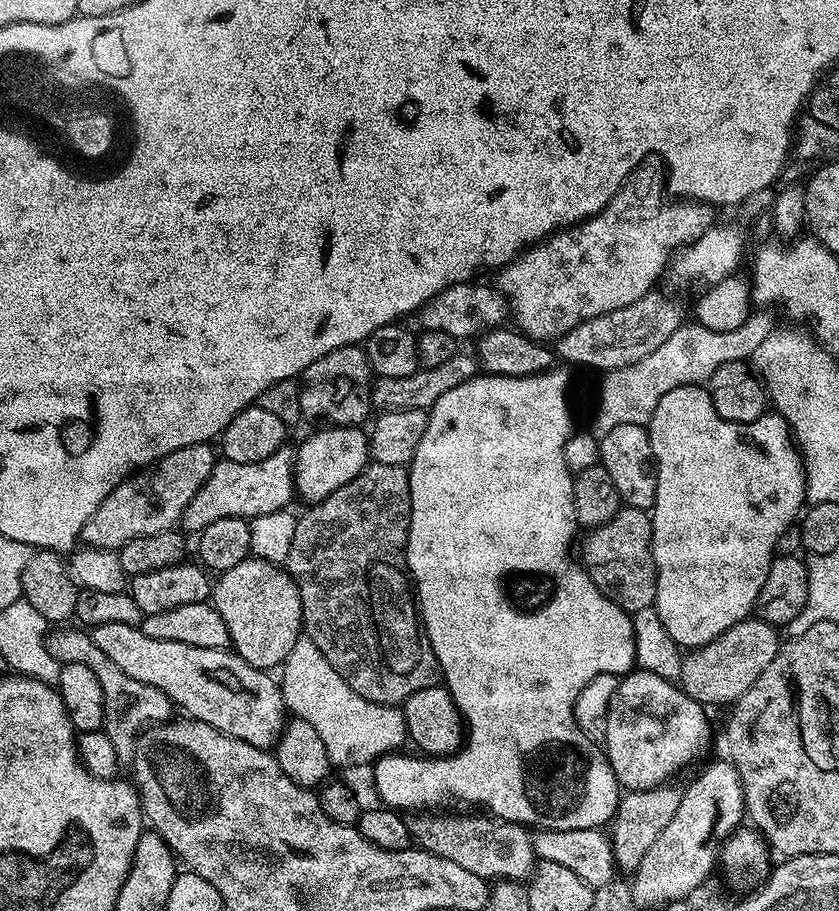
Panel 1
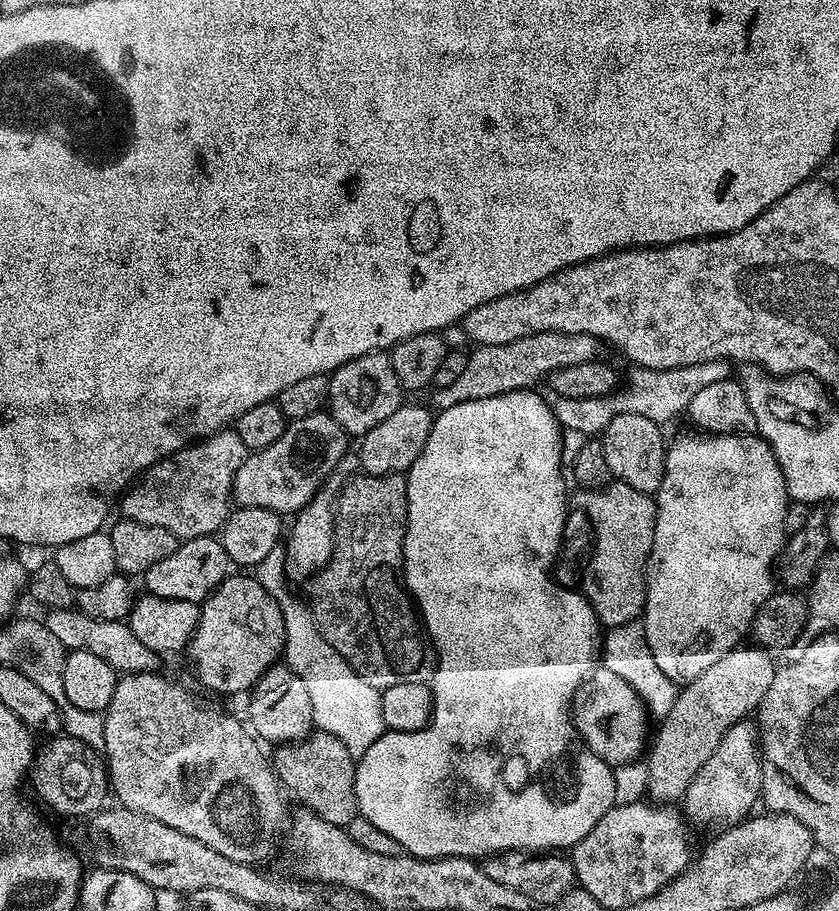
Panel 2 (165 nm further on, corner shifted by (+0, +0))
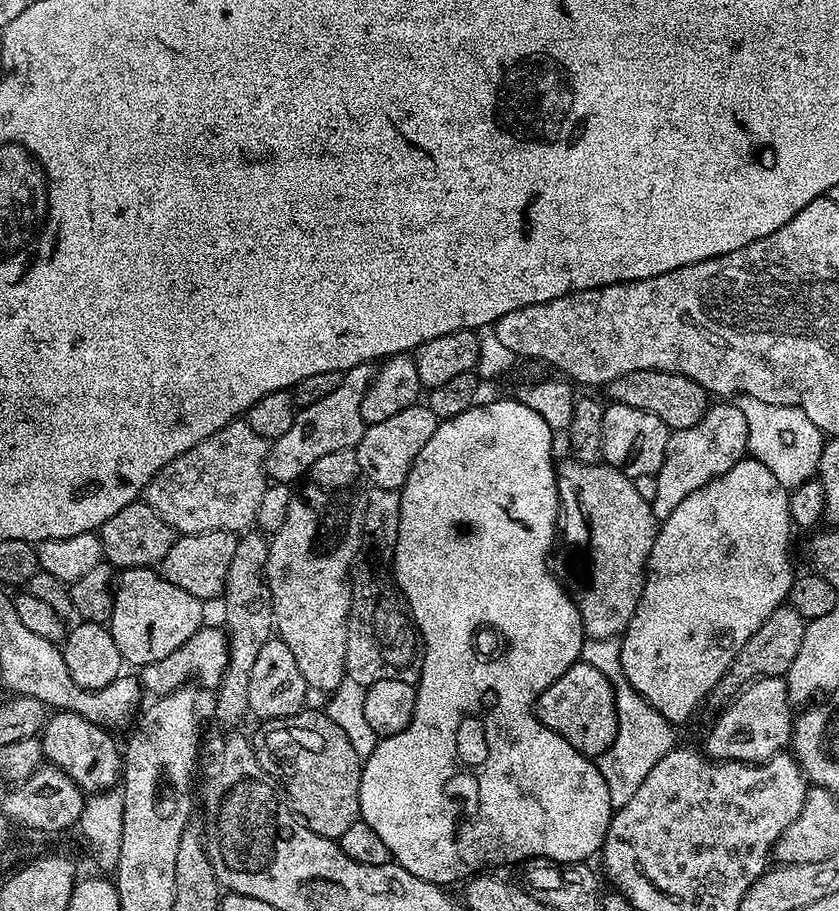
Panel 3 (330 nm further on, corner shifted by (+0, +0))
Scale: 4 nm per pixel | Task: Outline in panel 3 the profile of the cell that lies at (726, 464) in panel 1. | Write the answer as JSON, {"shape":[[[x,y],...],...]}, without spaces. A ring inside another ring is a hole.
{"shape":[[[745,458],[730,466],[726,474],[694,490],[690,498],[682,498],[682,502],[678,502],[678,506],[674,506],[674,510],[659,525],[656,541],[648,559],[648,576],[644,579],[642,598],[638,602],[638,610],[634,610],[634,618],[630,618],[630,626],[620,640],[620,653],[622,670],[630,686],[634,686],[634,690],[638,690],[638,694],[642,694],[642,698],[646,698],[646,702],[650,702],[650,706],[654,706],[654,710],[658,710],[658,714],[662,714],[662,718],[666,718],[674,726],[686,723],[695,714],[696,707],[708,695],[711,697],[715,693],[717,684],[727,674],[738,650],[746,646],[750,634],[754,634],[754,630],[758,630],[758,626],[762,626],[762,622],[766,622],[766,618],[770,618],[770,614],[774,614],[774,610],[778,610],[787,601],[794,579],[792,560],[788,557],[788,539],[791,538],[792,532],[794,533],[788,509],[788,493],[789,489],[784,488],[782,482],[778,482],[778,478],[774,478],[774,474],[770,474],[770,470],[762,466],[762,462]]]}

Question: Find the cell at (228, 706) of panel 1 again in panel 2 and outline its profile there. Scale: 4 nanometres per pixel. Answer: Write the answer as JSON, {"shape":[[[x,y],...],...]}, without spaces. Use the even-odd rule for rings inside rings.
{"shape":[[[75,606],[53,608],[47,615],[46,623],[50,634],[54,634],[54,638],[58,638],[58,642],[62,642],[62,646],[68,652],[90,650],[90,654],[98,654],[98,658],[110,662],[110,666],[117,674],[156,672],[159,669],[161,657],[152,652],[150,646],[138,642],[134,630],[130,630],[130,626],[123,620],[102,622],[98,618],[90,618],[86,614],[82,614],[80,609]]]}

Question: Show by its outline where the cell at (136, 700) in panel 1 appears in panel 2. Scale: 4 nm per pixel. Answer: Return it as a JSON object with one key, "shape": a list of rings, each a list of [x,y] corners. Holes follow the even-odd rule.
{"shape":[[[137,672],[124,674],[117,679],[116,693],[110,702],[107,711],[104,712],[104,725],[106,726],[106,746],[103,753],[106,755],[106,767],[108,769],[108,783],[113,797],[117,796],[119,807],[129,808],[138,814],[146,814],[146,818],[158,818],[158,822],[166,822],[166,826],[174,826],[174,830],[182,830],[182,834],[190,834],[190,838],[196,838],[210,850],[218,850],[230,862],[242,862],[253,866],[263,865],[263,860],[268,860],[276,852],[276,839],[280,831],[285,831],[288,808],[284,805],[286,792],[279,778],[272,771],[269,757],[264,756],[261,741],[246,727],[243,719],[235,720],[228,712],[219,712],[208,704],[199,704],[186,689],[180,684],[171,684],[166,677],[156,672]]]}

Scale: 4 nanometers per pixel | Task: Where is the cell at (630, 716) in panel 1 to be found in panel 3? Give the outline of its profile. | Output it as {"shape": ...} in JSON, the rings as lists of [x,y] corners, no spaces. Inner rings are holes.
{"shape":[[[583,662],[571,664],[536,700],[536,716],[554,734],[566,738],[574,750],[589,758],[598,758],[614,742],[618,718],[614,706],[614,690],[606,674]]]}

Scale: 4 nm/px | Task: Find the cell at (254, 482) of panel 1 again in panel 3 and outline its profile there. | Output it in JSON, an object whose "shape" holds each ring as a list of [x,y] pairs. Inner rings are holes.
{"shape":[[[375,363],[354,366],[341,375],[338,387],[326,394],[326,398],[297,411],[294,426],[290,426],[282,438],[271,441],[265,464],[269,481],[291,485],[292,480],[299,481],[307,476],[318,458],[326,458],[326,454],[334,454],[343,448],[355,449],[366,427],[362,418],[362,398],[368,384],[376,377],[376,370]]]}

